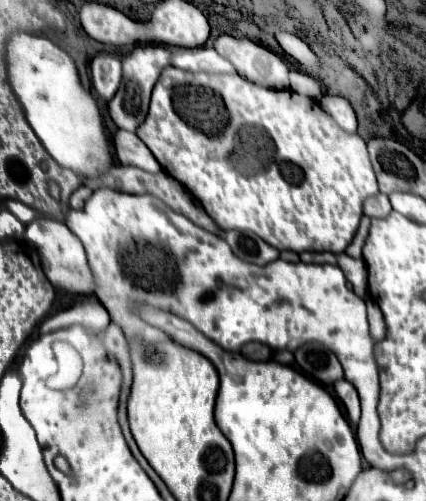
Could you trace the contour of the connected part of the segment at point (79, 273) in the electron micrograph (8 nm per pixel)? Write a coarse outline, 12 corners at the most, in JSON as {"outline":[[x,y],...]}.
{"outline":[[35,219],[24,238],[57,289],[95,291],[83,245],[65,223]]}

